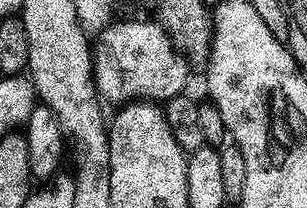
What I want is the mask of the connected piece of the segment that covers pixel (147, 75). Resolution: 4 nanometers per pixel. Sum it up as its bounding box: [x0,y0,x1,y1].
[92,21,189,104]

